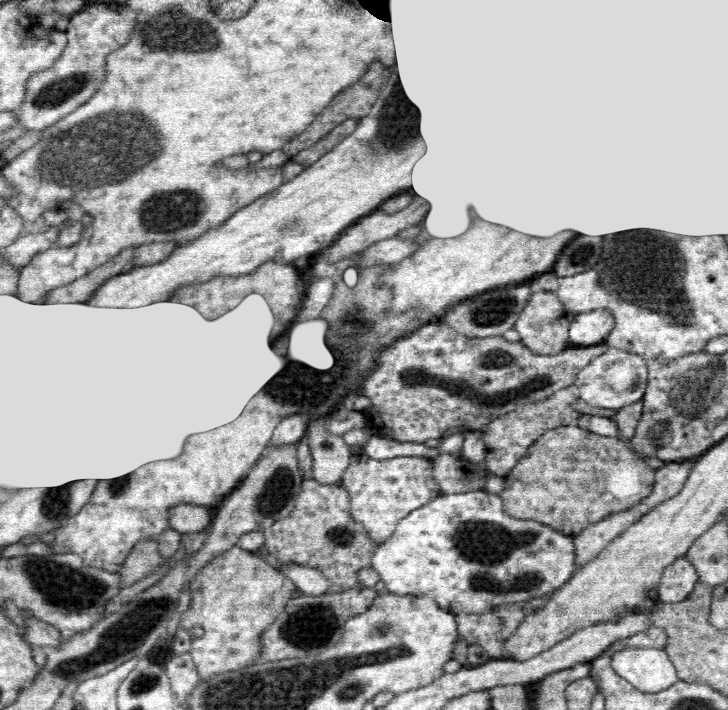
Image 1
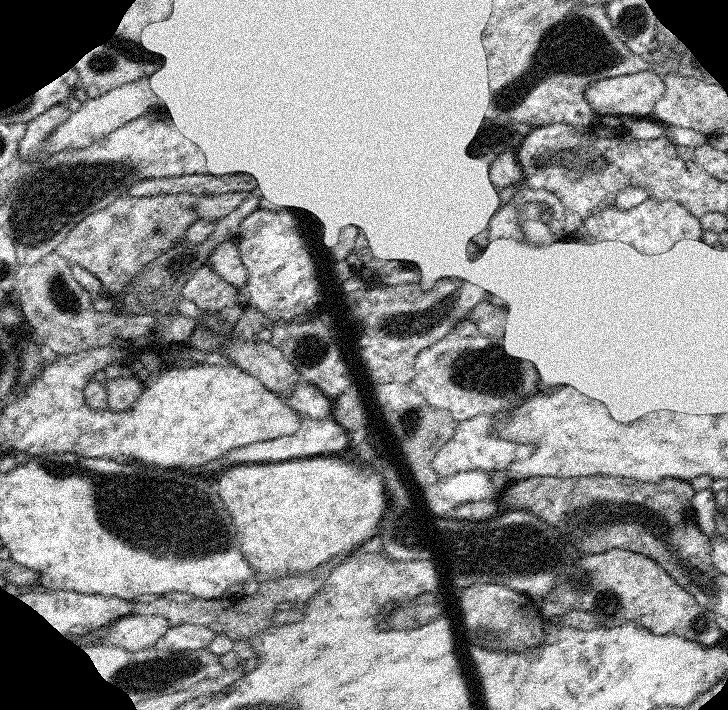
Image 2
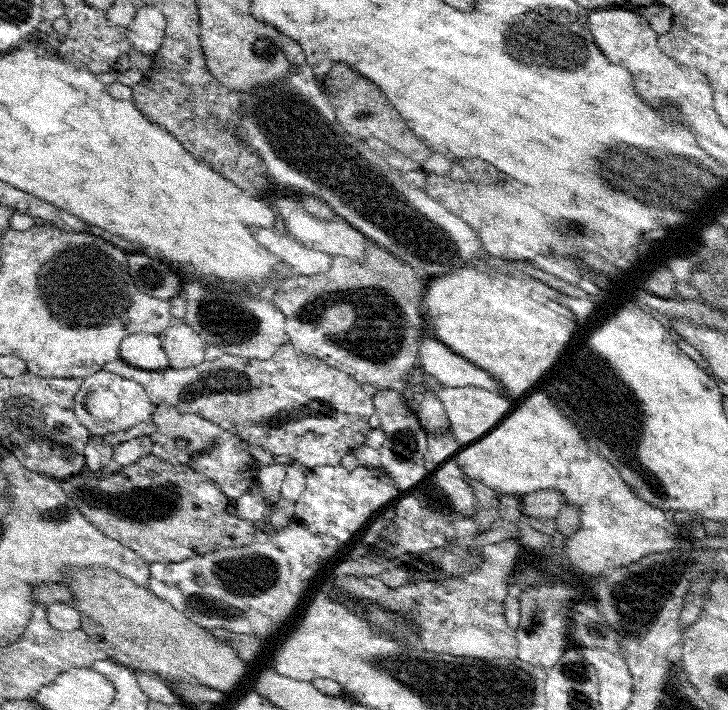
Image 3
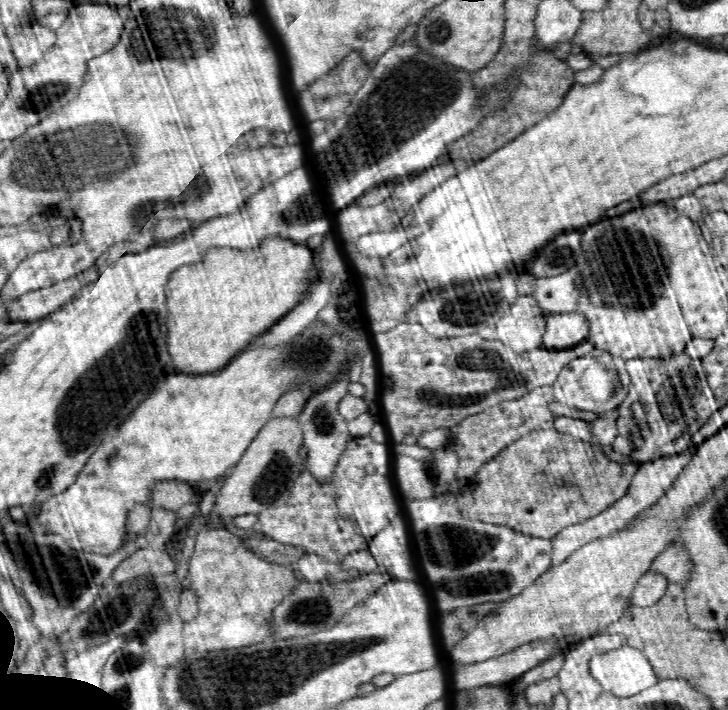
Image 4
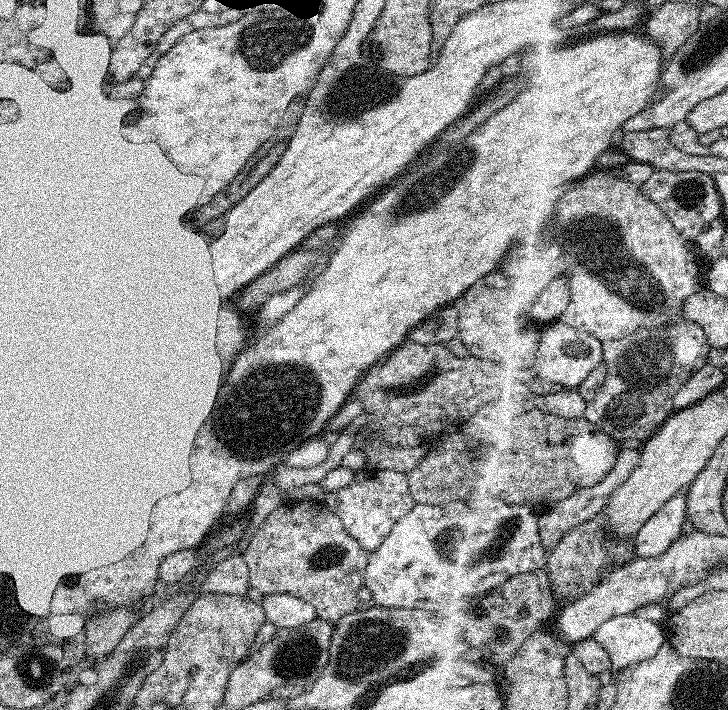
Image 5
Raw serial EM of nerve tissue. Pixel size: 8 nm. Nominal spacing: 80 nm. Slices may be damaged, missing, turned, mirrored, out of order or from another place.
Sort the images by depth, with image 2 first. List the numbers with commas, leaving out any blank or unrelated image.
2, 3, 4, 1, 5

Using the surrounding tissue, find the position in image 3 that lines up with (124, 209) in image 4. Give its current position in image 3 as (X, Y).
(597, 228)

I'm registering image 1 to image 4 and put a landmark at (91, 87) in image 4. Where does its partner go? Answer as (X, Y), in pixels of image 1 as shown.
(101, 83)

